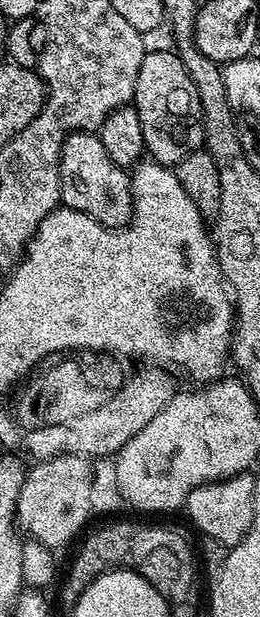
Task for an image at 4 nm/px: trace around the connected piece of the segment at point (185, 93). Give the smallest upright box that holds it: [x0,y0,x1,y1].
[132,49,204,168]

